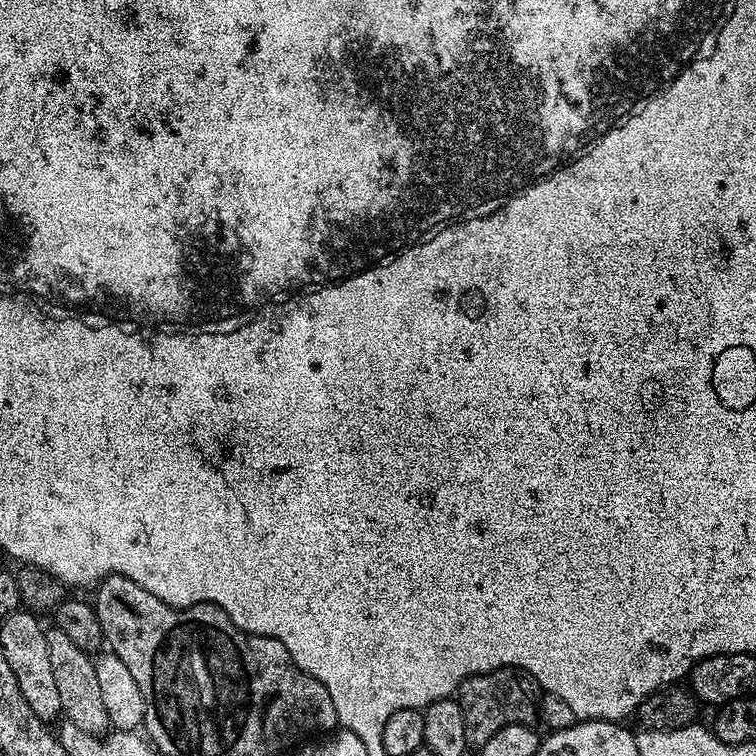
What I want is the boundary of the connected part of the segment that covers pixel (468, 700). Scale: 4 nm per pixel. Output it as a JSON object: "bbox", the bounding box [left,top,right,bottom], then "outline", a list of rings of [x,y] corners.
{"bbox":[458,668,540,750],"outline":[[[499,668],[493,672],[483,672],[477,676],[471,676],[468,680],[463,680],[458,689],[458,699],[462,710],[462,722],[466,722],[466,742],[469,749],[478,750],[502,730],[502,726],[511,724],[535,725],[540,720],[540,696],[538,695],[538,685],[527,672],[522,672],[518,668]]]}

